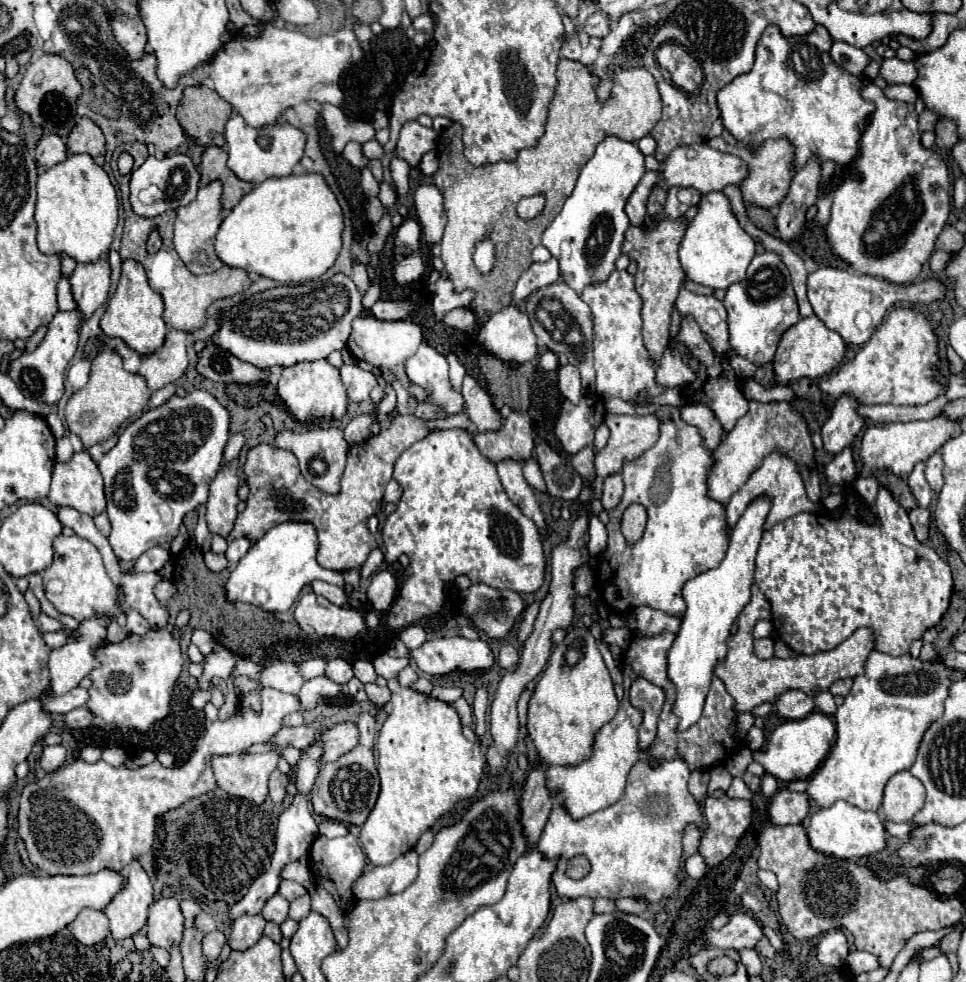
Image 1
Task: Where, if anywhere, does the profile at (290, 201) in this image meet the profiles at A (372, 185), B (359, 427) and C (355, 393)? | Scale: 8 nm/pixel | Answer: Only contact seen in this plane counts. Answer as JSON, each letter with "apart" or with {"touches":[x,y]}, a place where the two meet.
{"A":"apart","B":"apart","C":"apart"}

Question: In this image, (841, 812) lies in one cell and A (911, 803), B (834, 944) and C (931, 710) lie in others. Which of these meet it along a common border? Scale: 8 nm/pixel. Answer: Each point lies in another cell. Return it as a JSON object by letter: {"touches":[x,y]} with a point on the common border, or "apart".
{"A":{"touches":[882,815]},"B":"apart","C":{"touches":[850,803]}}

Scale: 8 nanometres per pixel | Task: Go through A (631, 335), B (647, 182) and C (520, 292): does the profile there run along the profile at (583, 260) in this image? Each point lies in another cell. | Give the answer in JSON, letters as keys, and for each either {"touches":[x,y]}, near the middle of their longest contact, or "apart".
{"A":{"touches":[596,281]},"B":{"touches":[629,197]},"C":{"touches":[558,262]}}

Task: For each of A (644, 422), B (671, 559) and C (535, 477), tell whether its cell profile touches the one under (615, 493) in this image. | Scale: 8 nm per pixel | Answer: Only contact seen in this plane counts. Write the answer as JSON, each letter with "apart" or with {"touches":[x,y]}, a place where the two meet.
{"A":{"touches":[603,482]},"B":{"touches":[621,494]},"C":"apart"}

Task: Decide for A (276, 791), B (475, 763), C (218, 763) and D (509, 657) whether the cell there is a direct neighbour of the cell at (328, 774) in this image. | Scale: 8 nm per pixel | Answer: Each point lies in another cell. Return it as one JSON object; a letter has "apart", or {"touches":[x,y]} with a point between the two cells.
{"A":"apart","B":{"touches":[378,776]},"C":"apart","D":"apart"}

